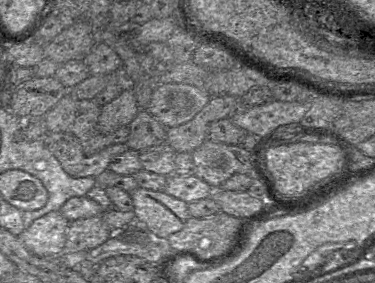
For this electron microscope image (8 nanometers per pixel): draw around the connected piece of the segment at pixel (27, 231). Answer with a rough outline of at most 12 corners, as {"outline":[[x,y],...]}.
{"outline":[[59,210],[18,236],[27,250],[55,257],[65,250],[69,221]]}

